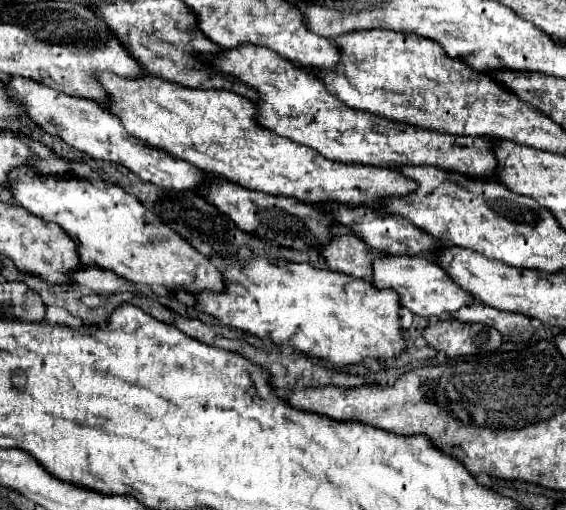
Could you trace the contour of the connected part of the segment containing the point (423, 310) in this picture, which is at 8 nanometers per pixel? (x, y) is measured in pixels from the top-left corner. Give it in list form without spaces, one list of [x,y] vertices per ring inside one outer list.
[[[385,256],[381,260],[375,260],[373,284],[377,288],[395,290],[401,298],[401,306],[425,318],[445,318],[447,314],[453,314],[459,308],[475,302],[469,292],[463,292],[463,288],[457,288],[457,284],[453,284],[453,278],[445,270],[441,270],[441,266],[433,264],[433,260],[425,256]]]

